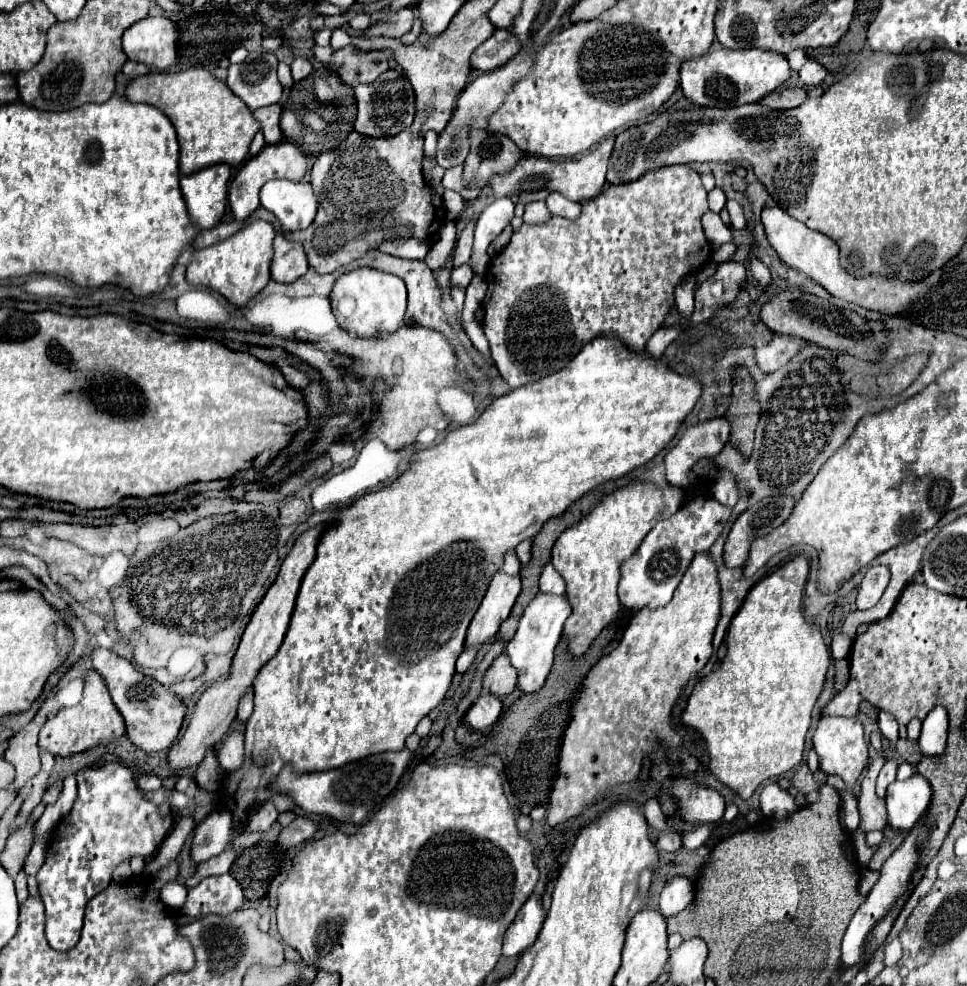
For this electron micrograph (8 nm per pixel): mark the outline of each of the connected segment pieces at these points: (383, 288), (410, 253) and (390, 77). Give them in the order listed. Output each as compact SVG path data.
M363 267L341 275L333 283L329 301L339 327L355 333L357 337L379 337L383 333L397 331L403 323L407 307L407 289L403 279L399 279L397 275Z
M409 238L405 241L387 241L377 247L379 251L391 253L395 257L405 257L410 260L424 260L430 249L430 243L419 241L419 239Z
M387 69L369 85L357 85L355 87L355 99L357 99L355 131L363 133L363 135L369 135L369 137L399 135L403 129L407 129L413 123L415 93L413 93L409 79L395 69Z

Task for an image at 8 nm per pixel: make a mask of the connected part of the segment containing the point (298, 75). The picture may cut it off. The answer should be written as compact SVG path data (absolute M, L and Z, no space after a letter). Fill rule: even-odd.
M297 57L297 59L291 63L291 75L293 75L293 81L305 79L311 71L313 71L313 67L311 67L311 63L309 63L307 59Z

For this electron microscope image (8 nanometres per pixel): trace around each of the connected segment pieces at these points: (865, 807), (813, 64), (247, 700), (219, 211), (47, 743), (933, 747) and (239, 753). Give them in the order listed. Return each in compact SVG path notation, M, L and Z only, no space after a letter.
M877 757L869 765L869 773L865 775L861 783L861 795L859 795L859 813L861 813L861 829L871 831L879 829L883 831L887 827L887 811L885 801L875 795L875 779L883 767L885 759Z
M807 59L807 63L799 71L799 79L807 87L817 87L825 77L827 77L827 69L823 65L819 65L817 61L813 61L813 59Z
M253 689L241 699L241 703L239 703L239 711L237 711L237 727L239 725L245 725L247 723L247 719L251 717L251 713L253 713Z
M227 163L205 167L193 175L181 177L181 191L185 195L191 221L201 229L215 227L227 209L227 189L231 167Z
M89 671L89 675L85 677L85 691L83 691L81 703L75 707L61 709L55 717L51 717L43 725L39 733L39 747L47 749L57 757L71 757L95 745L109 745L115 739L119 739L123 733L125 733L125 721L117 711L117 707L113 705L113 699L107 691L105 681L97 671Z
M937 705L923 719L923 729L921 729L921 735L917 739L921 755L941 757L945 753L945 747L947 747L947 729L949 729L947 711L945 711L945 707Z
M235 729L219 747L217 751L217 759L221 763L221 767L225 769L225 773L237 771L243 763L243 733L239 729Z

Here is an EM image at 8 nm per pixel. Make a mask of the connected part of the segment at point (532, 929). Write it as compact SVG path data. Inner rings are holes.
M529 897L527 903L521 907L517 919L509 925L505 933L503 955L515 957L521 955L527 947L531 947L541 931L543 921L545 921L545 911L541 905L541 897Z

